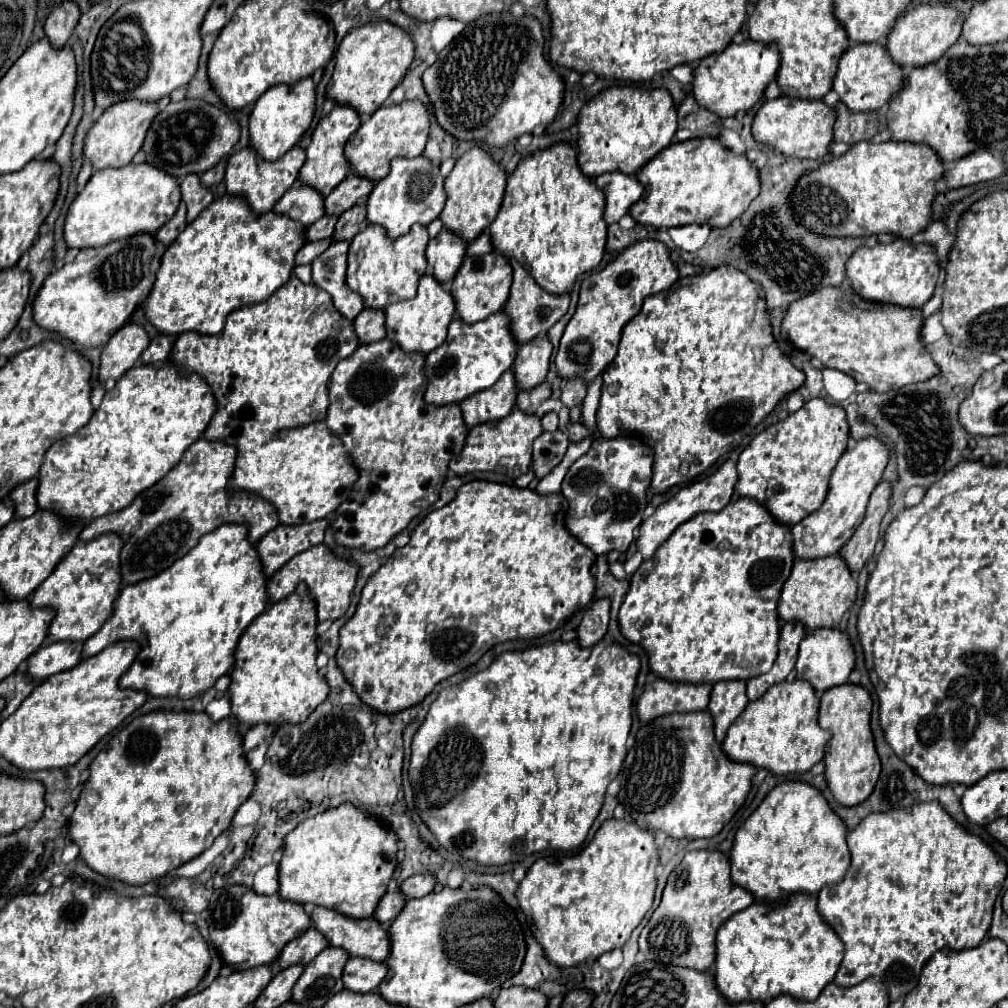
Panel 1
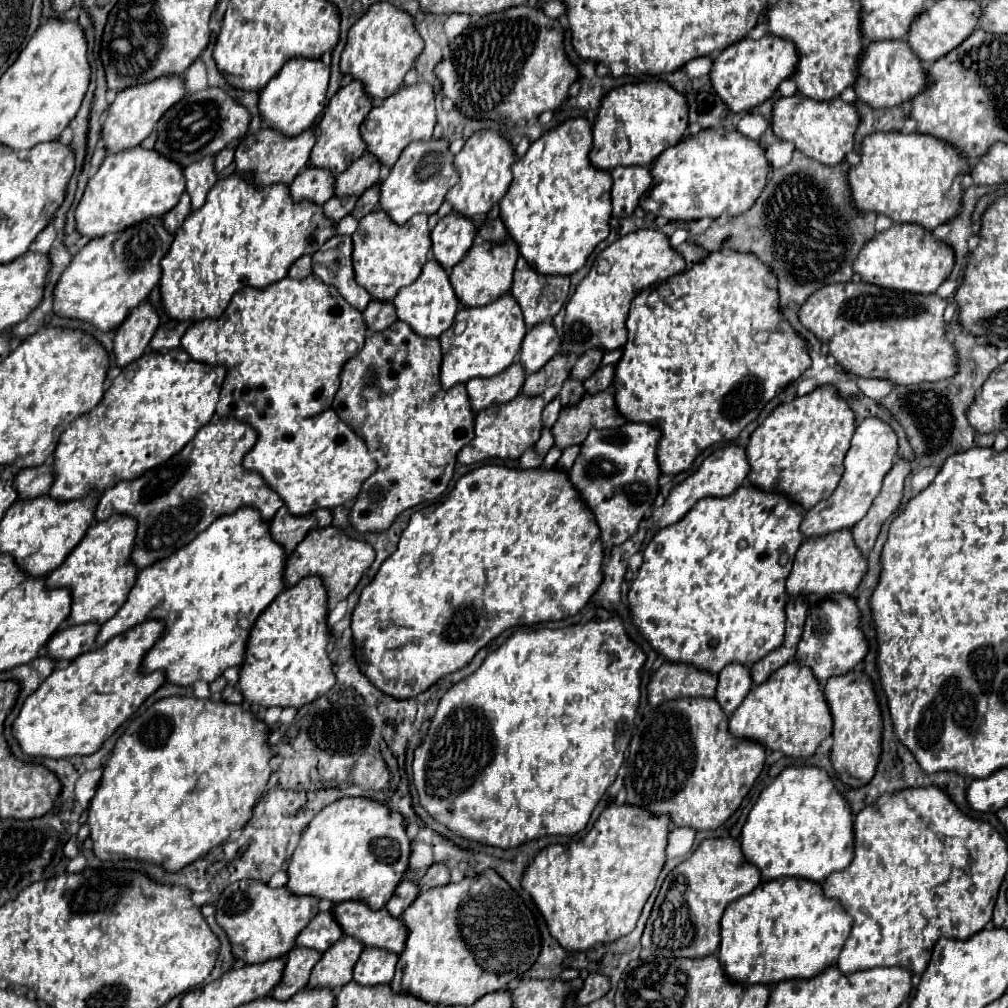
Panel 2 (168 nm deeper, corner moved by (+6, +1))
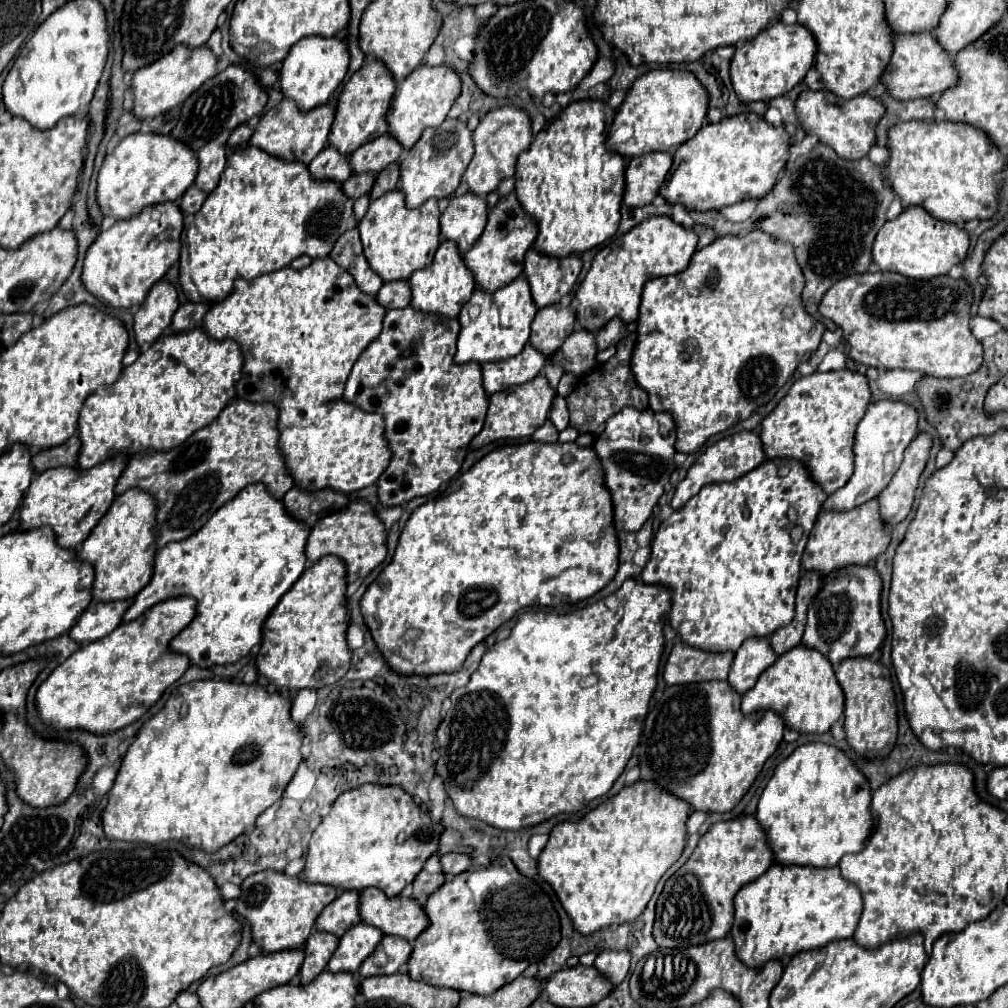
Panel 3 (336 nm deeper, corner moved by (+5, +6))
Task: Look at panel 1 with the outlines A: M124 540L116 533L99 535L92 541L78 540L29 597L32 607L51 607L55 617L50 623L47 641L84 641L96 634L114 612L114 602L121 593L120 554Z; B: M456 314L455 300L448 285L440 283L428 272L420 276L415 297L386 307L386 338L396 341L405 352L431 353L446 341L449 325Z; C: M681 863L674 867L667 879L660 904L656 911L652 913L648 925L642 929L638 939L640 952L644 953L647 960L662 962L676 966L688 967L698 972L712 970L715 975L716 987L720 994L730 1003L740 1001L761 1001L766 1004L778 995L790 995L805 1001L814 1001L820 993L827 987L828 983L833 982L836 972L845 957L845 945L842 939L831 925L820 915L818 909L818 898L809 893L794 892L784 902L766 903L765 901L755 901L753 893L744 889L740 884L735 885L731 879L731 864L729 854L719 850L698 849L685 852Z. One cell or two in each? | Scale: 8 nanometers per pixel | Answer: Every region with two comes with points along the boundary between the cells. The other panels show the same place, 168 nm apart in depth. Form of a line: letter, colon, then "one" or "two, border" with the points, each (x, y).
A: one
B: one
C: two, border (754, 902), (734, 912), (717, 929), (712, 969)

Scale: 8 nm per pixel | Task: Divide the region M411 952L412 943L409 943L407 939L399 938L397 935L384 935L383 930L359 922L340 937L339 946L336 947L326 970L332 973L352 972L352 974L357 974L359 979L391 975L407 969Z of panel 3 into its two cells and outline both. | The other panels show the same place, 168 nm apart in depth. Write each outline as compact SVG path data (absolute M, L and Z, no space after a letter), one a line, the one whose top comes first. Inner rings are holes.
M359 922L340 937L339 946L336 947L326 970L332 973L352 972L352 974L357 974L363 961L371 955L371 952L375 951L383 937L383 930Z
M384 935L375 951L363 961L357 975L359 979L391 975L407 969L412 943L397 935Z

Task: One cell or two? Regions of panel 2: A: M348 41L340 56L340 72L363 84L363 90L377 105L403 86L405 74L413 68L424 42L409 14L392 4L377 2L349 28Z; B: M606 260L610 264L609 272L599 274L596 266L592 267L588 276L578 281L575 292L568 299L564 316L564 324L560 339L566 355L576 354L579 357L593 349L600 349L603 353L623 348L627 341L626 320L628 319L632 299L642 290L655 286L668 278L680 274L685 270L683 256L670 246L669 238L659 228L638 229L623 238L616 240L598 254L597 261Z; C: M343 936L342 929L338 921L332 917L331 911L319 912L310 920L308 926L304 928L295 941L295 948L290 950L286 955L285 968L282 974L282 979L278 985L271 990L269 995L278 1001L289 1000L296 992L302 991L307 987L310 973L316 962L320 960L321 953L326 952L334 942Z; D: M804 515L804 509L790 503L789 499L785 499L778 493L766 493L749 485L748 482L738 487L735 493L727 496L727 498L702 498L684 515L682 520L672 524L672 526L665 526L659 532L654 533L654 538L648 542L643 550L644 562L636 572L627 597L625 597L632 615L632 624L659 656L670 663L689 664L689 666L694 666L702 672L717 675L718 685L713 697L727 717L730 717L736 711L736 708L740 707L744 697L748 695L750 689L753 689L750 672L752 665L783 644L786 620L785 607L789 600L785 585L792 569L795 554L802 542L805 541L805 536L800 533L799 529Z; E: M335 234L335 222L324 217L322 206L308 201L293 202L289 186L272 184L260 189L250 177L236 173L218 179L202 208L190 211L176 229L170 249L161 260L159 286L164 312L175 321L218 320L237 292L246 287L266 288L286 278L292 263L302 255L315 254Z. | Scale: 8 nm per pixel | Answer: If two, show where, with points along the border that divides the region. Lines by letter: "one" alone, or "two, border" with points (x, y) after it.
A: one
B: one
C: two, border (295, 947), (310, 947), (321, 952)
D: two, border (749, 669), (740, 663), (733, 662), (728, 663), (717, 675)
E: one

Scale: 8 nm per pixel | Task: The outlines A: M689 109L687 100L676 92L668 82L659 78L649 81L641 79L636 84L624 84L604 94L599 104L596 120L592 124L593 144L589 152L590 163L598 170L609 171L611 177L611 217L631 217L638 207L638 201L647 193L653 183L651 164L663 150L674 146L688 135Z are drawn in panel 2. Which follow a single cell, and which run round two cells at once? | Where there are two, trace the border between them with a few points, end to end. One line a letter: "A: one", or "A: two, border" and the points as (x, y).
A: two, border (648, 167), (641, 165), (618, 165), (609, 171)

